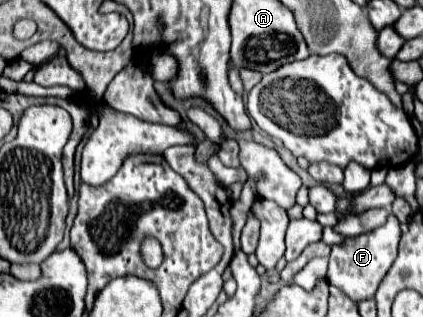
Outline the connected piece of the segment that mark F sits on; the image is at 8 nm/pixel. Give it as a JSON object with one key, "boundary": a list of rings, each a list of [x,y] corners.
{"boundary":[[[394,215],[388,217],[384,227],[378,227],[376,231],[370,231],[368,235],[348,237],[342,247],[332,247],[328,275],[326,275],[328,283],[342,289],[354,301],[372,299],[376,295],[382,279],[390,271],[392,263],[396,261],[398,241],[400,241],[400,223]]]}

